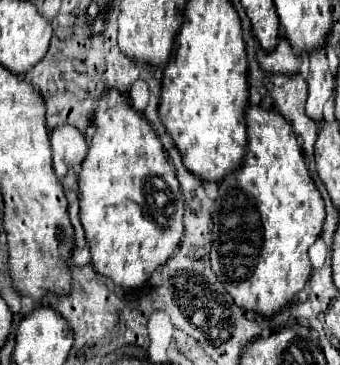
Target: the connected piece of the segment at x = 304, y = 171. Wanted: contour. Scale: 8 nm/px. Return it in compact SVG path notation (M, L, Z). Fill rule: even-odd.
M260 104L246 108L248 144L242 164L218 182L218 198L214 204L214 242L212 242L212 266L218 280L226 286L236 306L252 310L262 316L272 316L284 304L306 286L312 266L308 260L308 248L316 242L324 224L324 200L314 186L302 150L298 146L298 136L294 134L290 122L278 110L266 110Z

